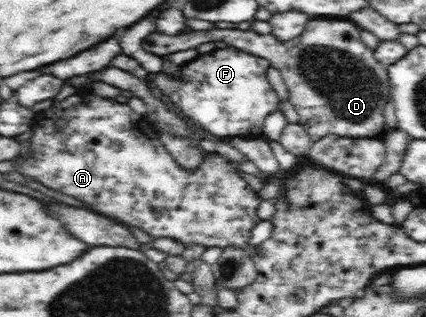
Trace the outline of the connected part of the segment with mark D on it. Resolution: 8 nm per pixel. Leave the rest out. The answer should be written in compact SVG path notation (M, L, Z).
M315 17L307 23L305 23L305 29L301 32L301 35L298 35L296 38L290 39L289 41L279 41L273 34L265 34L259 35L251 30L238 30L237 28L211 28L207 30L187 30L183 33L179 33L179 35L163 35L157 33L157 31L151 32L145 37L143 37L142 41L135 45L135 47L141 47L145 51L149 53L153 53L153 55L157 55L160 57L167 56L168 54L175 53L176 51L185 51L185 49L191 49L191 47L198 47L201 43L209 43L209 41L225 41L229 46L233 46L239 50L245 50L245 52L253 54L253 56L257 55L257 57L265 58L265 60L269 61L270 65L275 67L283 78L283 82L285 82L285 87L287 88L287 94L289 97L287 99L293 104L295 111L299 114L298 124L305 128L305 132L309 134L309 138L311 138L311 143L316 142L319 138L325 137L329 134L335 134L338 136L345 136L350 138L365 138L368 136L382 137L383 134L388 130L387 125L385 124L385 117L383 117L383 111L385 111L385 105L387 105L387 101L389 101L389 84L390 79L388 77L388 69L387 65L381 65L375 57L373 57L373 51L368 48L363 42L361 42L361 28L355 24L350 19L333 19L329 17Z

